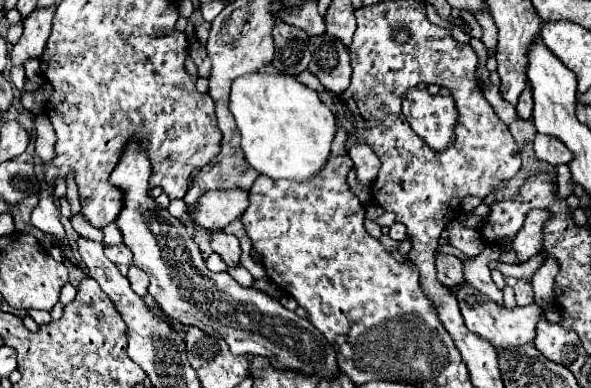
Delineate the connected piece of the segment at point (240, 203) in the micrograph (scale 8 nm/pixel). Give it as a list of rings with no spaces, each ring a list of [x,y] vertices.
[[[213,190],[205,192],[197,206],[191,210],[193,220],[207,230],[221,230],[235,218],[239,218],[247,206],[247,192],[245,190]]]

